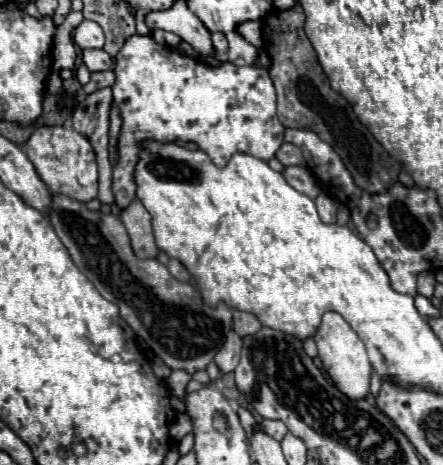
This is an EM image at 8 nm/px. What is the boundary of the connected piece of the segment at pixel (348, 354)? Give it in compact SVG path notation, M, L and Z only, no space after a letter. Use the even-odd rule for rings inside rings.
M326 312L322 324L314 336L318 346L318 356L324 364L324 370L336 384L340 392L344 392L350 400L362 400L370 392L370 360L366 354L364 342L358 334L348 326L348 322L338 312Z

